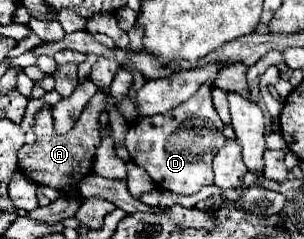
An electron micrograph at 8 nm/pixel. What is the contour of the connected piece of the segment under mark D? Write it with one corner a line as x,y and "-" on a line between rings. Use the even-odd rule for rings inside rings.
200,86
200,90
192,98
188,98
184,104
176,106
168,114
156,114
156,116
150,116
150,118
140,118
128,128
126,148
130,150
132,162
142,166
160,190
170,190
174,194
186,196
186,194
196,194
202,186
214,184
212,158
220,150
220,146
224,146
226,138
224,138
224,132
222,132
224,122
220,120
220,116
216,114
216,110
212,106
210,88
212,86

